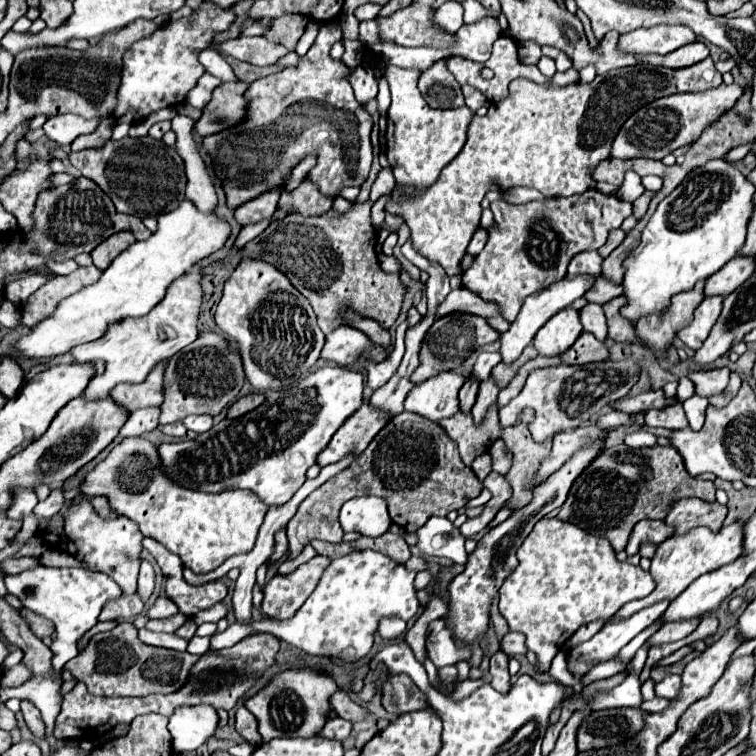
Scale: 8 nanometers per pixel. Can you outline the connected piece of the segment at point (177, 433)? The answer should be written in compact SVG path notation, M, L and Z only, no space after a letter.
M180 421L167 425L159 425L158 429L167 435L175 436L176 438L181 438L187 434L187 429Z

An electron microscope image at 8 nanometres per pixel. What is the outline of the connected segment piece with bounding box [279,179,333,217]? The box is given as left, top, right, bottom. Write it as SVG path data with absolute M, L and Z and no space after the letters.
M303 181L293 193L285 193L279 199L279 207L283 209L297 209L297 213L305 215L305 217L313 217L313 215L323 215L331 209L333 205L333 197L323 197L323 193L319 193L319 189L315 189L313 181Z

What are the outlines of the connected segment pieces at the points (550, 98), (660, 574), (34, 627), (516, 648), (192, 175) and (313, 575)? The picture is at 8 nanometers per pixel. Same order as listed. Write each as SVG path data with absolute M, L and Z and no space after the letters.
M707 57L699 61L699 65L687 67L687 69L659 69L653 65L635 65L635 67L623 67L615 69L605 75L597 75L591 85L575 83L567 87L555 87L555 85L540 85L527 79L513 79L509 85L507 99L499 101L499 105L489 105L489 111L485 117L473 117L469 131L467 131L467 143L461 149L461 153L441 171L439 181L435 185L423 189L421 193L415 187L401 186L401 201L389 201L387 211L391 215L399 215L405 219L407 227L411 229L413 245L415 249L425 255L431 261L437 261L449 277L461 275L461 259L465 255L467 243L471 241L473 233L479 227L481 219L481 201L487 191L493 187L497 191L505 191L517 185L533 187L541 191L545 197L569 197L575 193L585 193L587 189L595 187L593 171L611 155L611 145L615 135L619 133L621 125L631 117L637 109L643 105L665 97L673 93L685 93L685 91L705 91L711 87L717 87L723 83L721 73L715 69L713 59Z
M743 521L723 525L717 533L707 529L707 527L695 527L695 529L687 531L687 533L683 533L683 535L669 537L667 541L657 545L657 553L651 559L651 571L655 571L655 581L657 581L655 591L649 593L643 599L635 599L635 601L627 603L625 607L619 609L619 613L615 617L625 619L625 617L631 617L633 613L637 613L643 607L659 603L661 599L679 597L679 593L683 593L683 589L687 589L697 577L727 565L729 561L733 561L741 553L743 553Z
M21 609L21 615L25 617L25 621L27 621L27 625L31 627L31 631L37 635L37 637L47 637L47 635L53 635L53 625L51 625L51 621L47 621L45 617L41 617L41 615L37 615L37 613L33 613L33 611L29 611L29 609Z
M509 631L507 635L503 635L503 639L499 641L499 647L507 655L519 655L519 653L525 653L527 651L523 633L515 633L515 631Z
M175 115L173 117L173 133L177 135L175 149L179 157L183 157L185 163L185 175L187 175L187 199L193 201L199 211L213 211L217 205L217 195L213 187L213 179L209 177L205 163L199 155L195 137L193 137L193 125L195 121L187 115Z
M317 555L287 577L275 575L263 589L261 613L267 619L279 619L279 621L293 617L297 609L303 605L303 601L311 595L321 573L329 563L331 559Z

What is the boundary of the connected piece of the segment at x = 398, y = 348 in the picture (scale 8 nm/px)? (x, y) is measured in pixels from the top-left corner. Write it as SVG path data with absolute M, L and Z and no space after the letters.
M403 321L399 327L397 327L397 339L395 339L395 349L391 353L389 359L381 361L381 363L369 363L365 369L367 369L367 383L369 387L375 391L379 387L383 387L391 377L393 373L397 371L399 363L401 363L401 357L405 353L405 345L403 345L403 339L405 339L405 331L407 331L407 321Z

